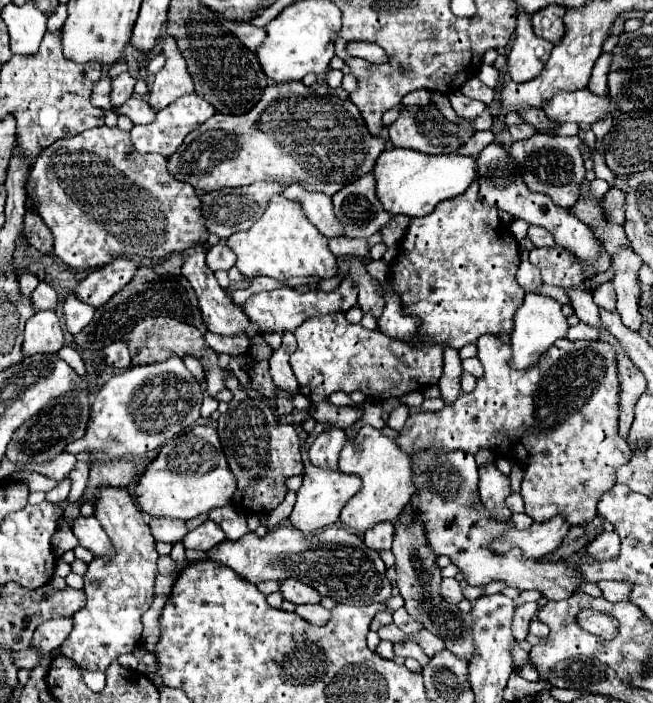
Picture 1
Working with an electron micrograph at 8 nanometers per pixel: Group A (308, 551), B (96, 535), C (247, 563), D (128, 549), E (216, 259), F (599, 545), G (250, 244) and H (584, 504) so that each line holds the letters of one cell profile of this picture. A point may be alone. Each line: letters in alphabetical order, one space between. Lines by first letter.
A C
B
D
E
F
G
H

